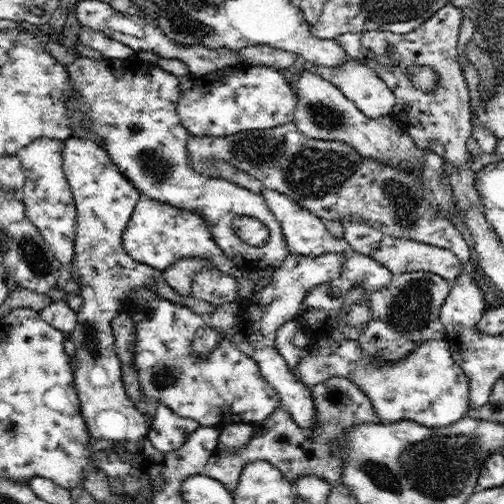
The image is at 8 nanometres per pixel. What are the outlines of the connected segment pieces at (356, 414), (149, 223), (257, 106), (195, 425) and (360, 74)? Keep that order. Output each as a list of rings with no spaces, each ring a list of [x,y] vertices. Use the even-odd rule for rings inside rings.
[[[334,376],[332,378],[329,378],[326,382],[322,382],[322,384],[318,384],[316,386],[312,386],[312,396],[314,397],[314,403],[316,403],[316,425],[315,428],[312,431],[308,430],[302,430],[298,429],[298,425],[292,420],[292,417],[290,416],[289,412],[286,412],[281,406],[278,406],[278,410],[276,412],[273,412],[272,415],[270,415],[266,420],[262,420],[262,422],[259,423],[252,423],[252,427],[254,427],[254,434],[252,434],[252,438],[250,438],[249,443],[246,443],[241,449],[238,449],[237,451],[222,451],[222,449],[217,450],[212,454],[212,456],[207,460],[207,465],[205,466],[205,472],[204,474],[206,476],[209,476],[210,478],[215,478],[216,480],[219,480],[222,482],[222,484],[230,491],[233,491],[237,484],[239,483],[239,478],[241,475],[242,467],[245,467],[249,464],[249,462],[252,461],[268,461],[269,463],[272,463],[272,466],[276,467],[277,469],[280,469],[282,473],[284,473],[284,476],[291,482],[292,484],[292,491],[293,494],[298,497],[299,494],[297,492],[296,480],[300,478],[300,476],[319,476],[322,480],[325,480],[328,482],[328,484],[335,485],[336,483],[341,482],[342,478],[342,465],[343,465],[343,452],[341,450],[338,450],[338,452],[335,452],[335,448],[337,447],[337,440],[342,440],[344,438],[344,434],[346,434],[346,430],[350,430],[352,426],[358,426],[358,424],[380,424],[382,421],[377,417],[377,414],[374,412],[373,406],[371,405],[370,399],[360,390],[360,387],[357,384],[354,384],[353,382],[350,382],[347,378],[342,378],[341,376]]]
[[[141,197],[122,233],[122,246],[136,262],[158,270],[167,269],[182,257],[208,257],[212,266],[238,279],[241,288],[238,297],[240,303],[252,299],[256,284],[249,279],[247,274],[250,272],[241,270],[235,262],[226,258],[213,239],[207,220],[192,210],[179,209],[150,197]]]
[[[228,65],[224,69],[216,69],[202,76],[194,76],[192,82],[194,83],[190,90],[181,92],[176,108],[182,124],[191,135],[220,138],[242,132],[242,130],[266,130],[293,122],[297,103],[296,94],[292,92],[284,75],[271,66]]]
[[[162,403],[157,407],[151,423],[149,440],[158,451],[168,454],[176,452],[186,438],[200,427],[198,421],[193,418],[182,418]]]
[[[348,59],[342,66],[312,66],[312,71],[335,84],[366,116],[390,115],[395,95],[378,73],[358,59]]]

